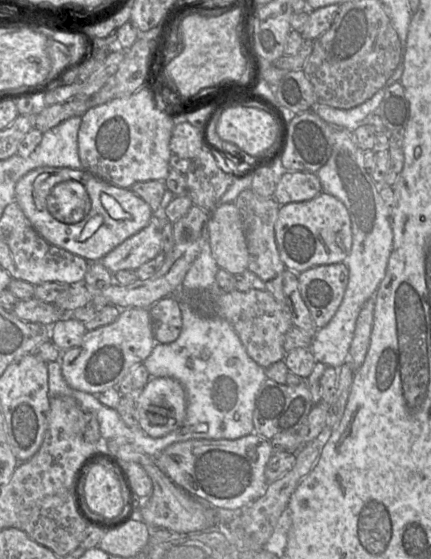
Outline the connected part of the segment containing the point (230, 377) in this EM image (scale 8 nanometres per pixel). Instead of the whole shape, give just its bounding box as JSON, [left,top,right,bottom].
[74,302,267,457]

